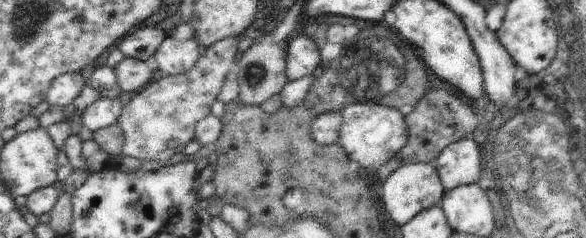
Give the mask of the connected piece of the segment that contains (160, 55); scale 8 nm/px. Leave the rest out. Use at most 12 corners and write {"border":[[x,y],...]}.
{"border":[[170,34],[154,54],[169,76],[189,72],[201,55],[195,37]]}

